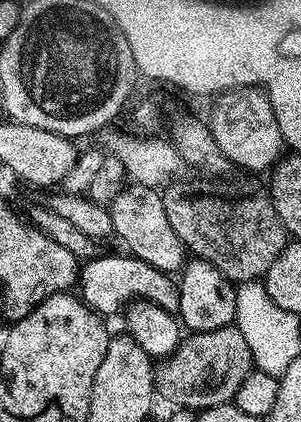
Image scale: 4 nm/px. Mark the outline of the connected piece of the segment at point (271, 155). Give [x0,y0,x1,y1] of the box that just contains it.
[210,87,285,170]

